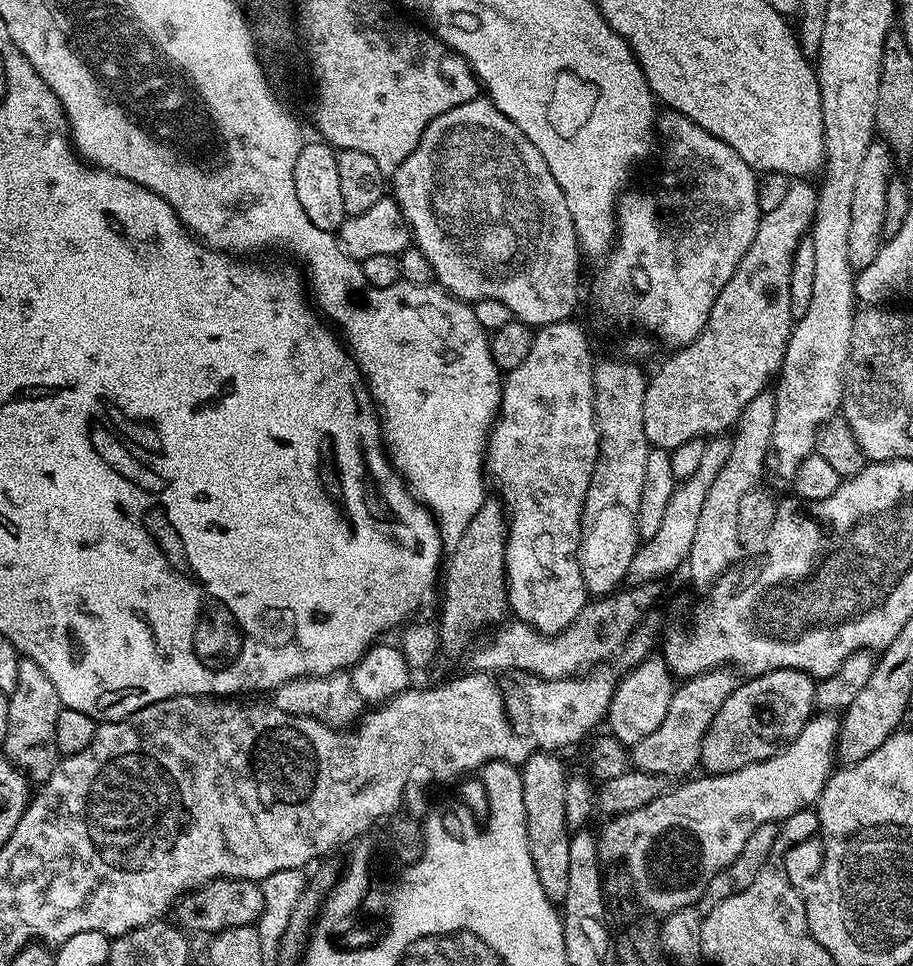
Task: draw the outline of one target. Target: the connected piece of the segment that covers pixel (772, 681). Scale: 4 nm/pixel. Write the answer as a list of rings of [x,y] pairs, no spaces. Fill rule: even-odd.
[[[774,668],[771,672],[737,683],[736,689],[726,698],[726,702],[722,702],[722,710],[718,710],[718,714],[714,714],[714,722],[710,722],[710,730],[706,730],[706,738],[702,738],[700,764],[702,765],[703,771],[708,774],[733,772],[742,766],[750,766],[751,764],[762,762],[775,754],[779,748],[785,748],[790,742],[794,742],[794,738],[798,738],[798,734],[802,734],[806,722],[812,719],[814,715],[814,709],[816,708],[816,686],[817,681],[813,677],[806,675],[802,670],[790,670],[789,668]]]

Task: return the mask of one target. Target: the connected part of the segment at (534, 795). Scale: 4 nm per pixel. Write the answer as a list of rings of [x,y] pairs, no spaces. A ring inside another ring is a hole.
[[[536,752],[520,768],[530,858],[534,858],[534,870],[538,870],[538,882],[542,882],[546,898],[557,906],[566,898],[570,866],[570,830],[566,826],[566,782],[570,776],[564,773],[560,758],[555,752]]]

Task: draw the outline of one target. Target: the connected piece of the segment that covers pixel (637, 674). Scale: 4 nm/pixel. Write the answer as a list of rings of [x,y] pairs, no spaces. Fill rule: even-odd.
[[[649,655],[647,660],[629,667],[628,673],[619,677],[616,693],[608,707],[606,717],[607,731],[618,738],[625,746],[642,742],[646,734],[654,734],[658,726],[662,726],[662,718],[666,718],[666,710],[670,710],[670,702],[674,691],[674,674],[659,655]]]

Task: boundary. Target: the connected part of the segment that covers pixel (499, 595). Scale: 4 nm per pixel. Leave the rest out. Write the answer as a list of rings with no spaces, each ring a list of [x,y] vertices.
[[[496,498],[485,499],[478,514],[470,518],[466,534],[462,534],[451,549],[452,557],[449,560],[447,557],[442,572],[444,605],[440,608],[438,644],[443,651],[444,648],[448,652],[460,652],[464,647],[467,649],[477,639],[476,632],[505,623],[510,612],[506,574],[507,541],[508,517],[503,503]]]

